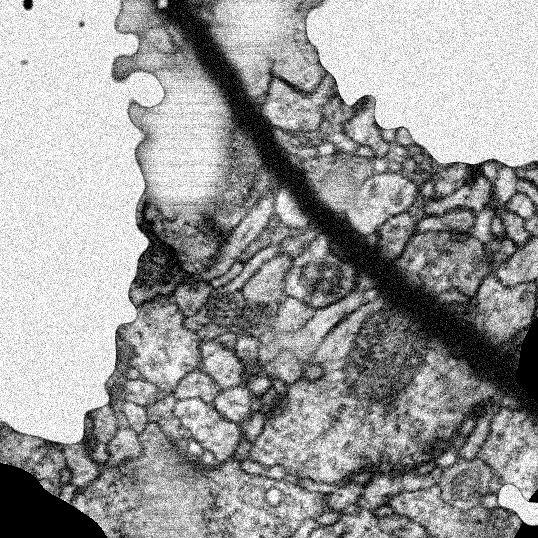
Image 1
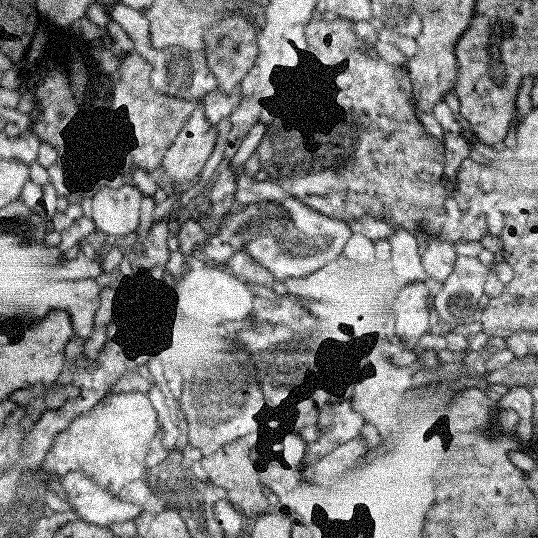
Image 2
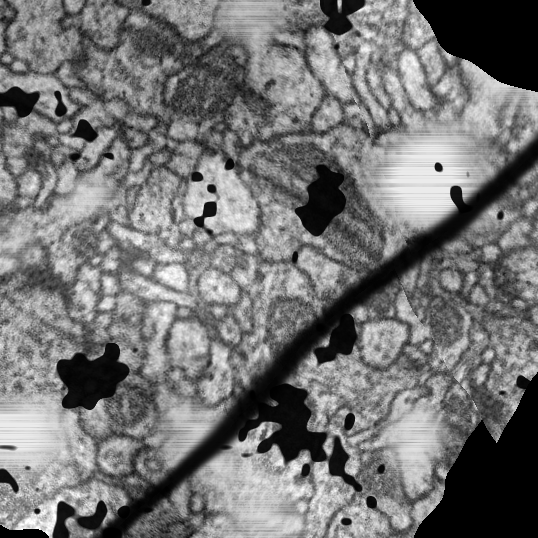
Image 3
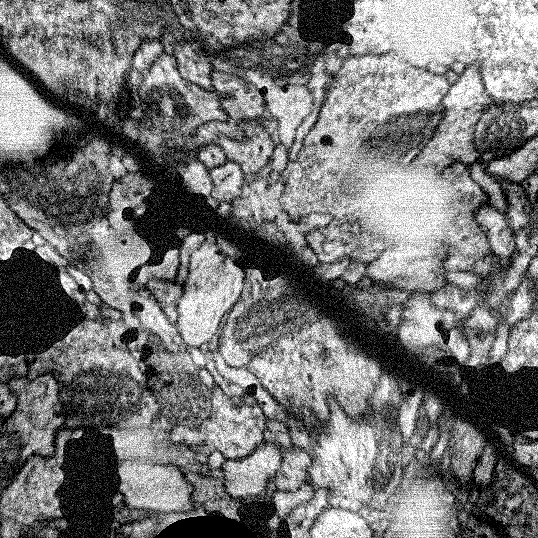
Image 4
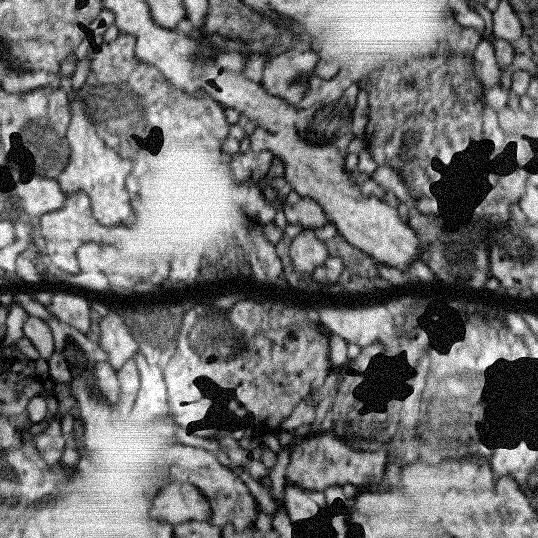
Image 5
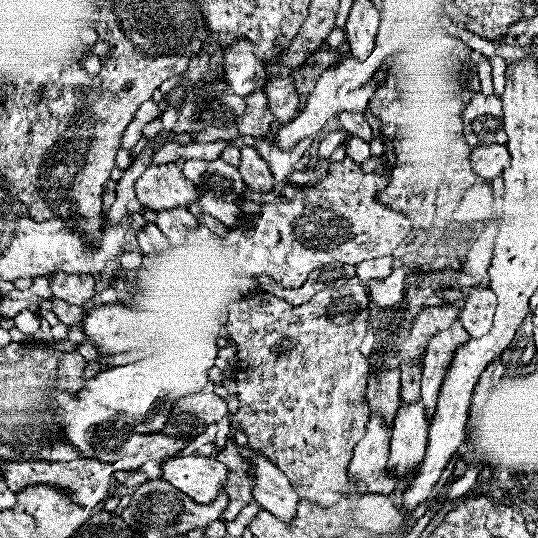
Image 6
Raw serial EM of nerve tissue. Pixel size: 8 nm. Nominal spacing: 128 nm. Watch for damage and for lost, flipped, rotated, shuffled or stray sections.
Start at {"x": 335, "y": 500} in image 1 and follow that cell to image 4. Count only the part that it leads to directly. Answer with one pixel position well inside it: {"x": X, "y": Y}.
{"x": 502, "y": 241}

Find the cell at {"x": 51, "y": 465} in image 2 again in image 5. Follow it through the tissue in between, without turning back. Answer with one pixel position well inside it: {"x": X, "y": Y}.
{"x": 458, "y": 496}

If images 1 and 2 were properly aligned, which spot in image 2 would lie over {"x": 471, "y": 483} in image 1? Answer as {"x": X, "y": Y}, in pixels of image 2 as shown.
{"x": 390, "y": 10}

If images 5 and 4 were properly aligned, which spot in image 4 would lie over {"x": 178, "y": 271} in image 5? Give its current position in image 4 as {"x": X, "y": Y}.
{"x": 309, "y": 251}

